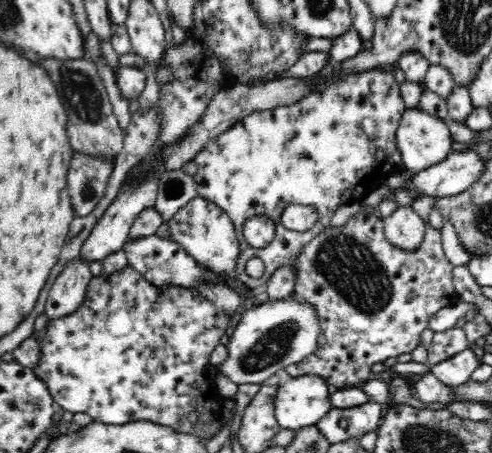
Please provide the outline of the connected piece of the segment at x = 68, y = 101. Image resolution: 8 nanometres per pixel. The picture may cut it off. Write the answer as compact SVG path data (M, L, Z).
M36 56L36 59L28 59L30 63L46 69L46 75L50 77L50 81L54 81L59 95L66 95L61 99L66 115L66 135L70 139L70 145L73 150L86 154L102 154L102 156L114 156L114 161L117 158L117 153L121 150L123 140L123 130L118 126L118 121L114 112L112 112L112 104L110 97L104 88L104 85L97 73L97 69L90 59L78 59L79 61L58 61L57 59L46 59Z

